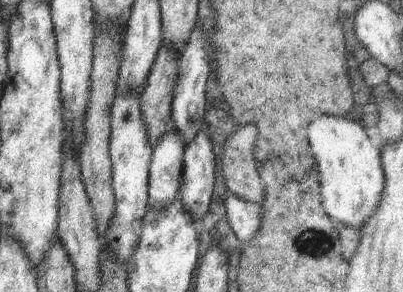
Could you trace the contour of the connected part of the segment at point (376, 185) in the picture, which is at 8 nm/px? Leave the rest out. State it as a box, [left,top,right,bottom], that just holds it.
[306,115,384,231]

